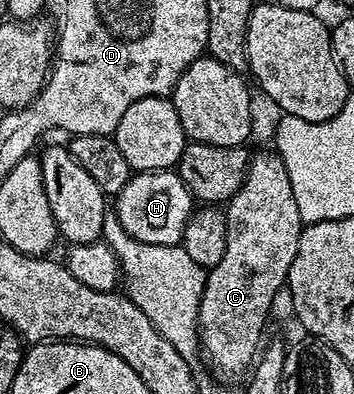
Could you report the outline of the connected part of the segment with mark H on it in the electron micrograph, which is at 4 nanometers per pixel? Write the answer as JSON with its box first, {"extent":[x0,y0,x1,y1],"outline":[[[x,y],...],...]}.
{"extent":[113,169,196,247],"outline":[[[175,169],[140,171],[132,174],[125,189],[121,189],[121,193],[114,196],[113,199],[113,213],[121,221],[121,225],[129,233],[129,237],[149,245],[165,245],[166,247],[177,247],[182,244],[185,225],[191,220],[191,212],[196,210],[196,207],[196,200],[191,198],[185,181],[181,181],[179,172]]]}

